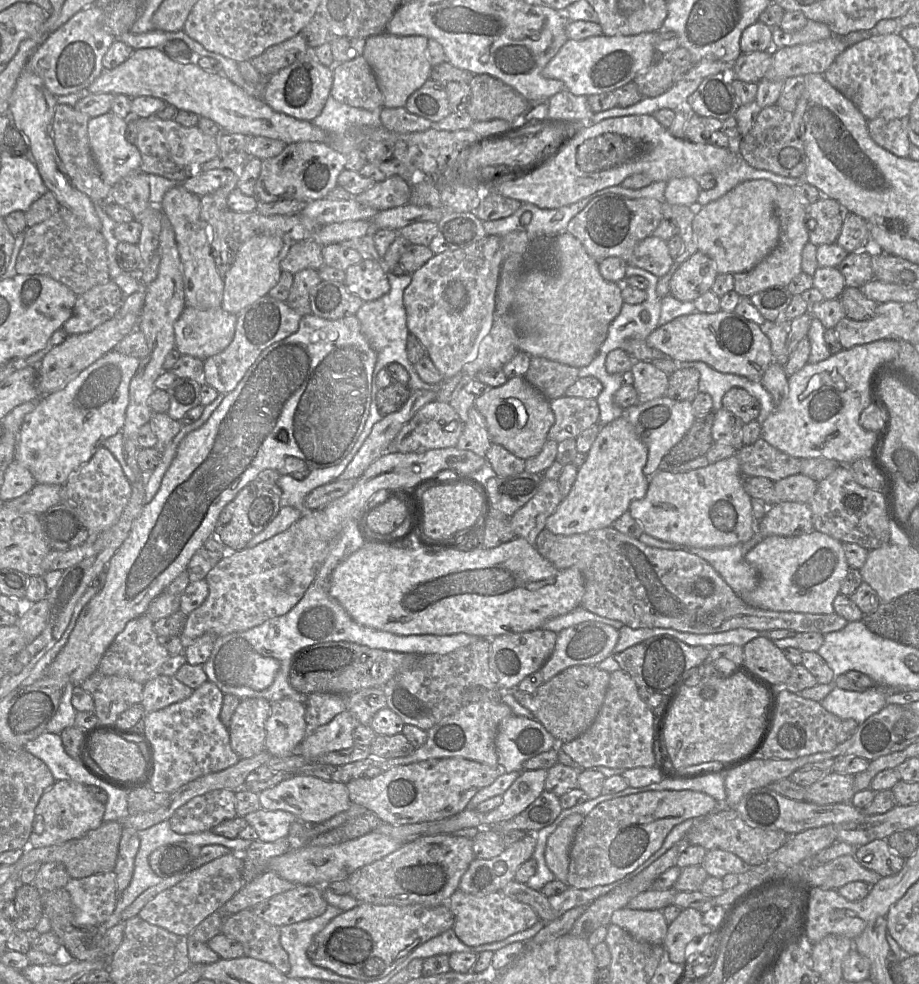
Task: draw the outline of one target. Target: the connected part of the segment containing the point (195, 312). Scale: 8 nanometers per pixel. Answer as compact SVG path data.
M185 306L174 323L175 348L182 355L190 355L204 361L229 346L234 338L236 321L237 316L225 311L222 307L196 309Z

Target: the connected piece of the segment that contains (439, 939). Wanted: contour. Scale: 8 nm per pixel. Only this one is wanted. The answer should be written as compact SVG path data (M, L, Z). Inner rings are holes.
M450 928L442 934L430 939L429 941L418 946L401 964L397 967L402 967L402 965L407 961L411 962L414 959L427 959L432 956L445 954L450 955L455 952L467 952L472 953L473 947L467 946L462 943L455 932Z

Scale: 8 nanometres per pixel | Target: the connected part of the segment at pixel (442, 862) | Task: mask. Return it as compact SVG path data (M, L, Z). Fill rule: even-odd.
M452 834L422 836L348 876L350 895L360 903L435 907L447 904L475 859L473 841Z

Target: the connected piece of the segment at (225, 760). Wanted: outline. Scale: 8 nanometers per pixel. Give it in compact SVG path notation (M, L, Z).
M207 680L189 698L144 715L144 733L154 751L151 789L172 793L190 781L238 762L240 758L231 748L228 727L219 717L223 696L219 688Z

